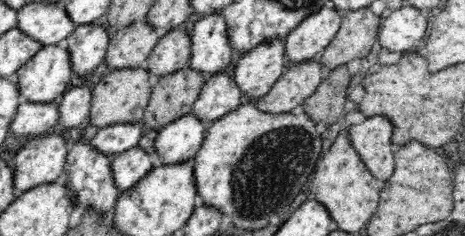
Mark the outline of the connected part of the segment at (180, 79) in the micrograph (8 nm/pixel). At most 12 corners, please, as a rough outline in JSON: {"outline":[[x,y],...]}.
{"outline":[[190,66],[155,80],[143,114],[159,131],[193,112],[206,78]]}

